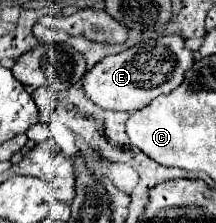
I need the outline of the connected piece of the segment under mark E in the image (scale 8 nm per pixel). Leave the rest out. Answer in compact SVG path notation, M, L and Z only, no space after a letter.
M164 35L98 61L98 65L84 75L84 91L102 109L136 113L154 97L172 93L184 81L184 75L192 69L194 61L194 51L186 47L180 35Z

